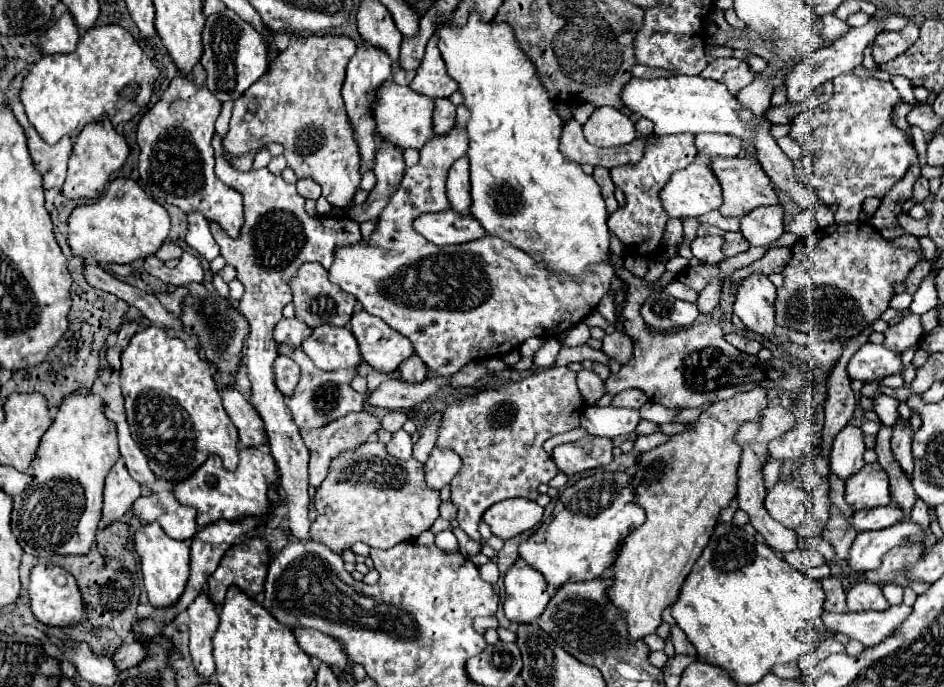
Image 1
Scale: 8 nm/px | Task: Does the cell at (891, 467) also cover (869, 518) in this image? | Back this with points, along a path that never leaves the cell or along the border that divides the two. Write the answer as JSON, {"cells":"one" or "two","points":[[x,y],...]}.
{"cells":"two","points":[[893,500],[902,508],[904,514],[903,520]]}

